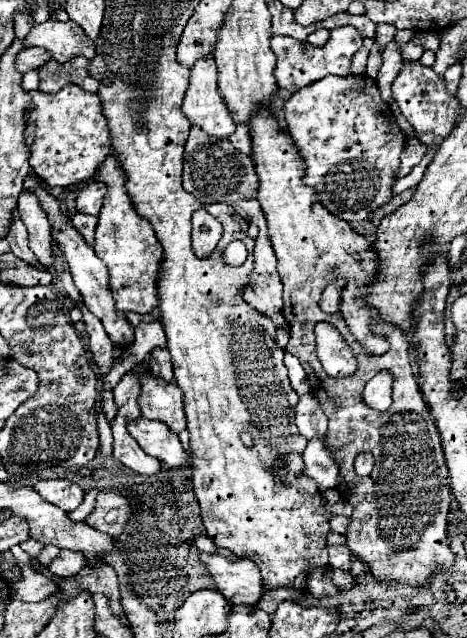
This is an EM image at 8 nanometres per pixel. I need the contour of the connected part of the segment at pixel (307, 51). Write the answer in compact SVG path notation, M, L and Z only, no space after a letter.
M341 26L341 28L331 30L327 44L321 48L313 48L309 42L299 42L289 36L273 36L271 50L277 56L275 80L277 80L279 88L285 88L289 92L299 92L301 88L325 78L327 74L349 76L351 74L351 58L361 46L363 46L363 38L353 26Z

